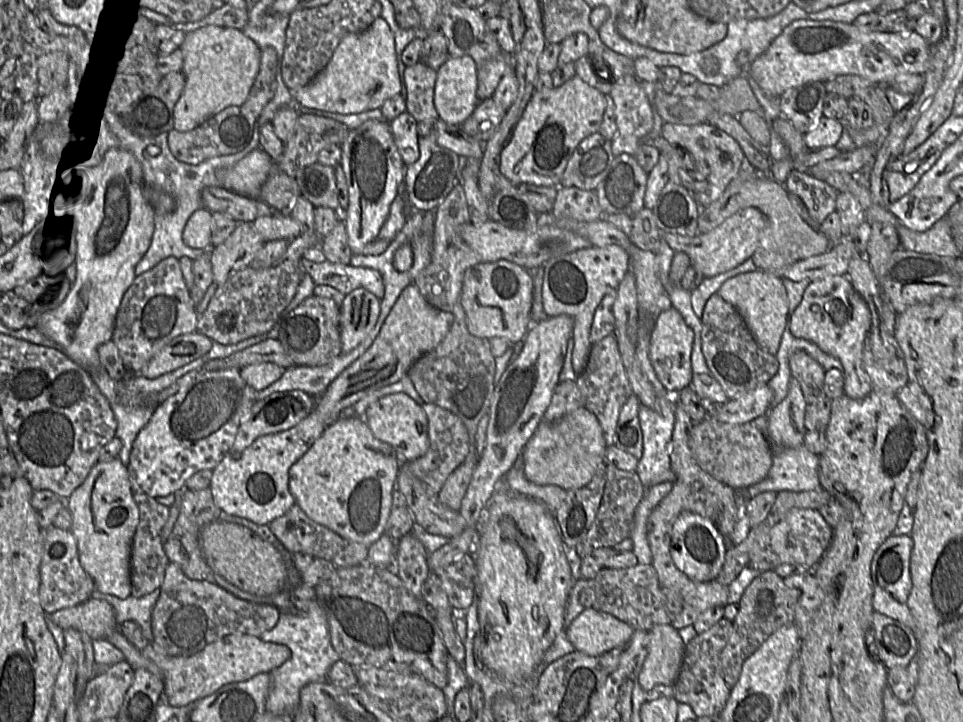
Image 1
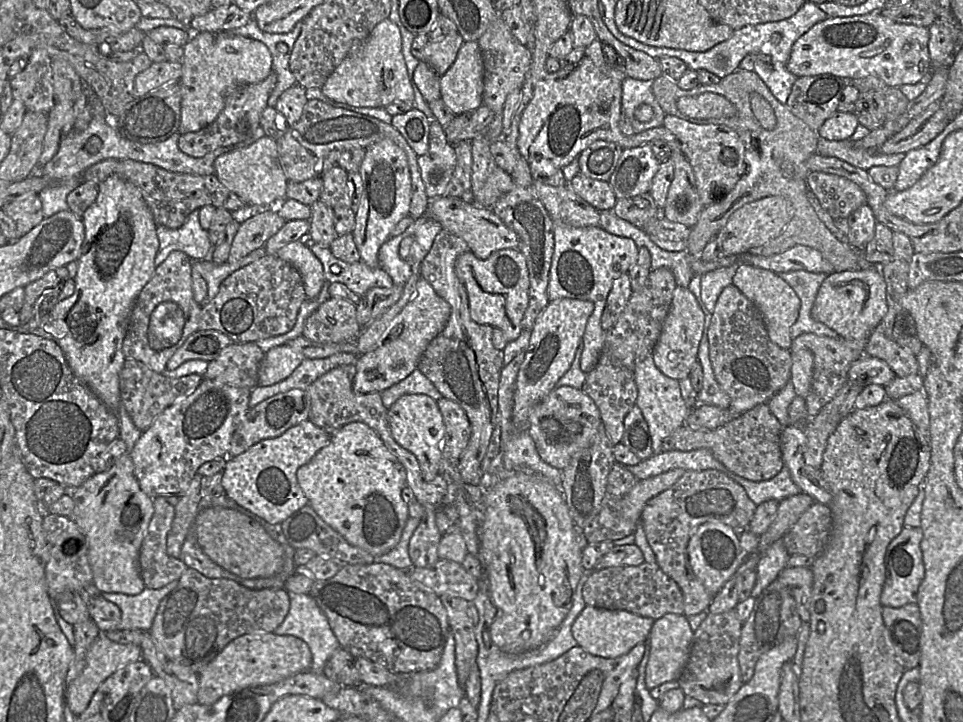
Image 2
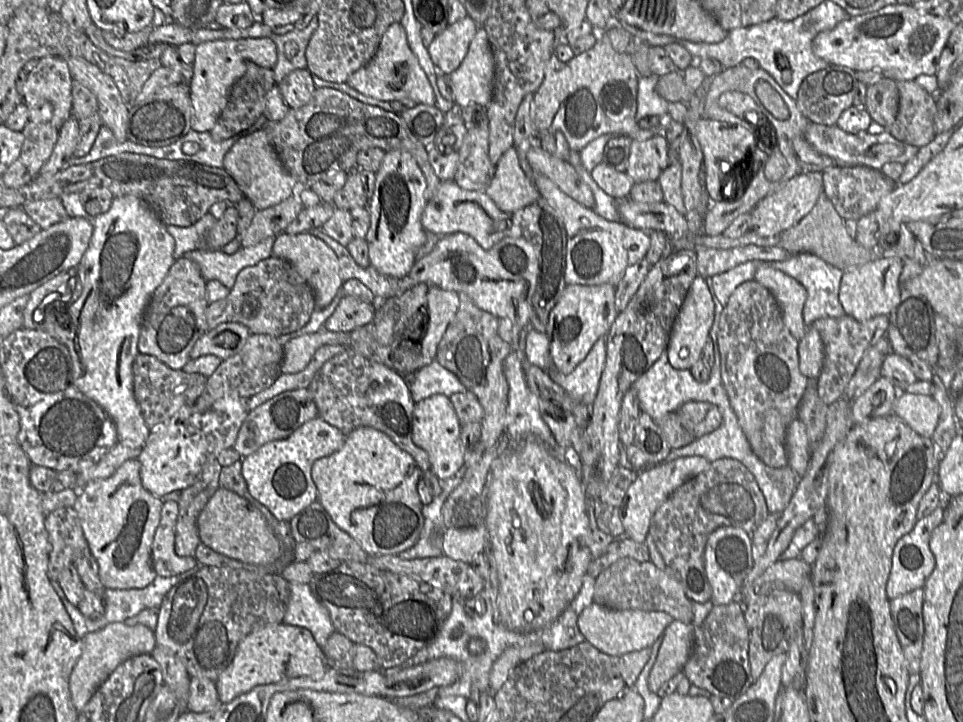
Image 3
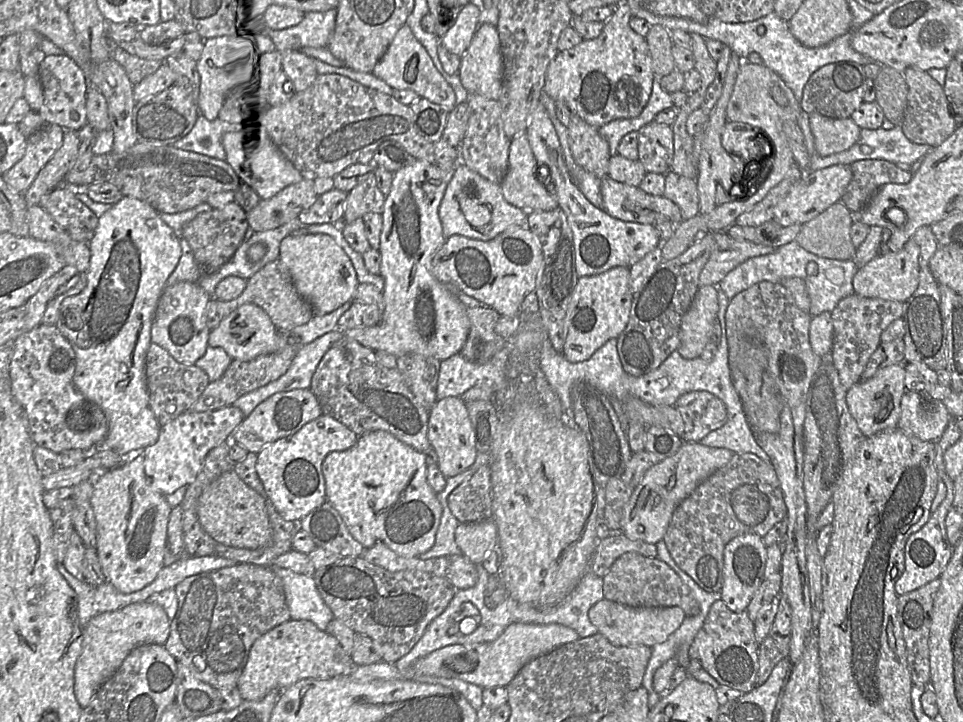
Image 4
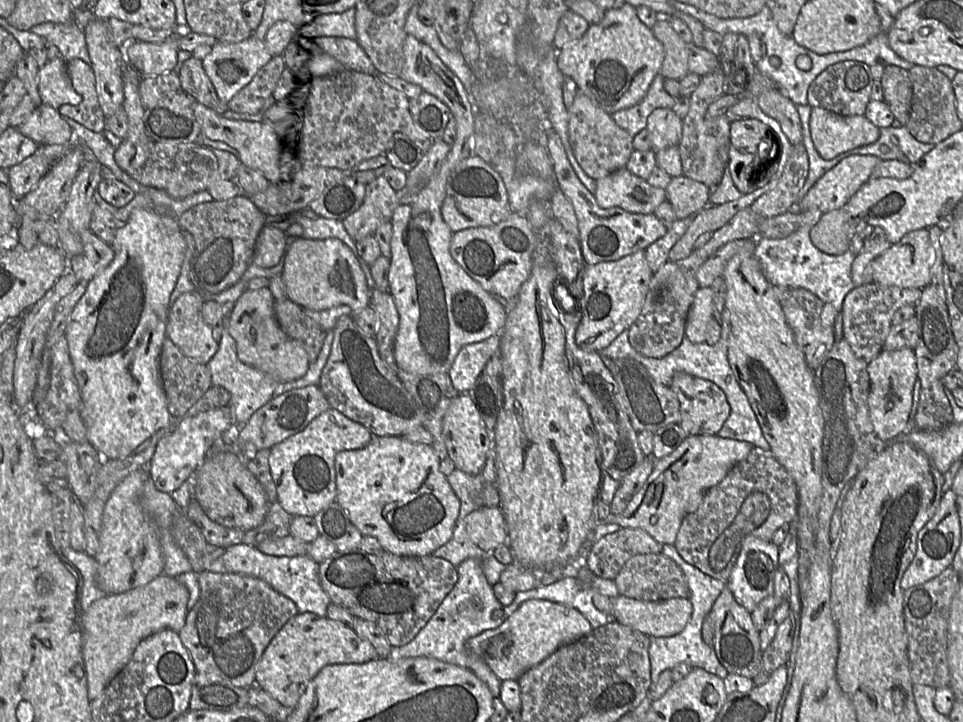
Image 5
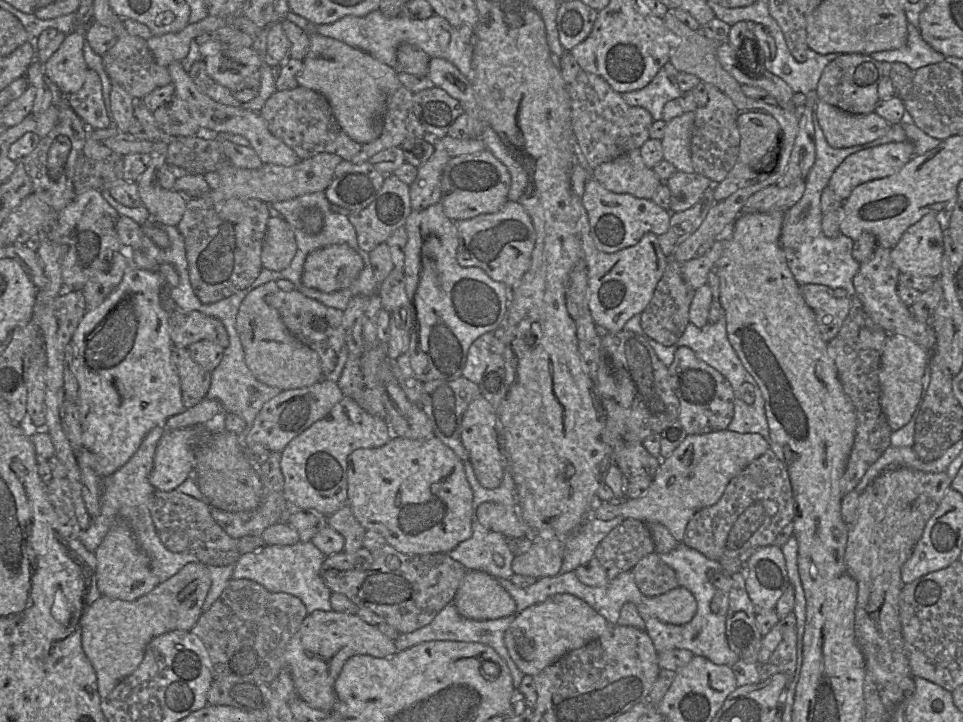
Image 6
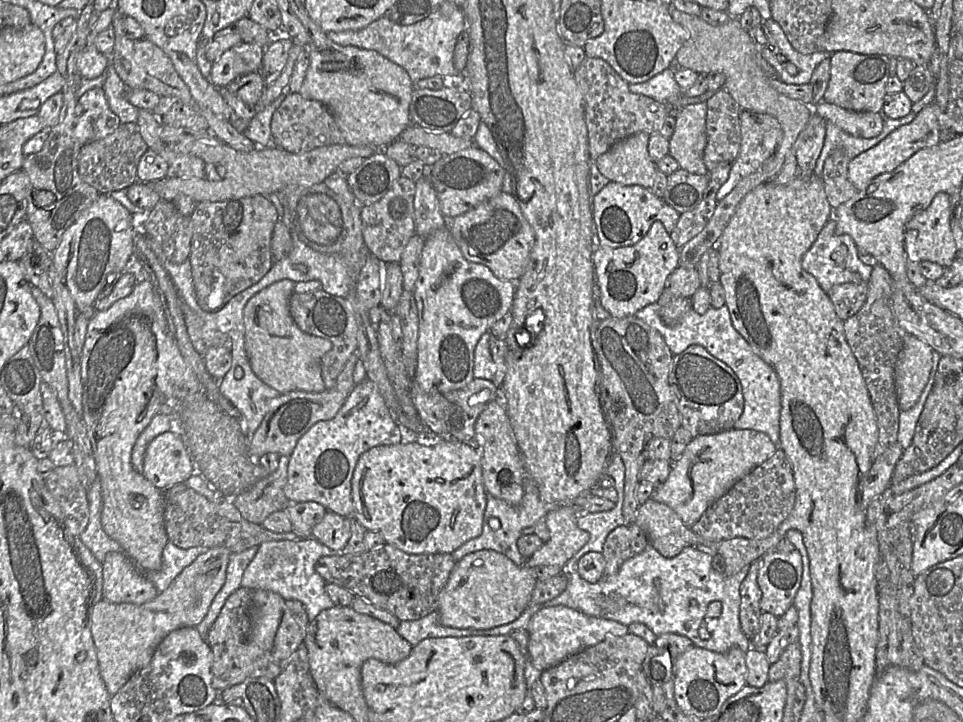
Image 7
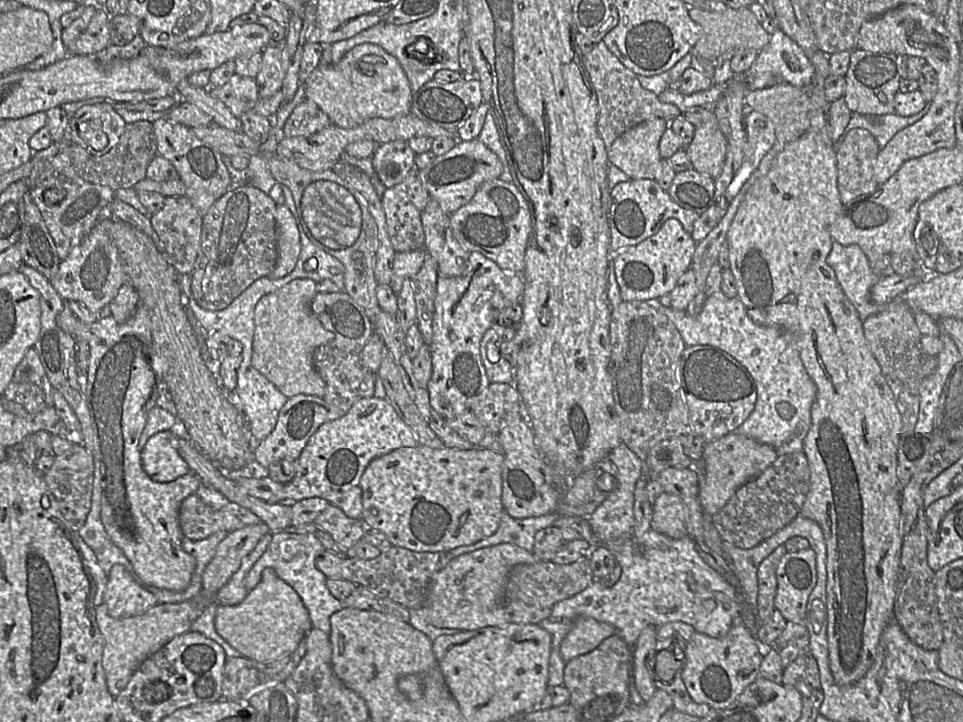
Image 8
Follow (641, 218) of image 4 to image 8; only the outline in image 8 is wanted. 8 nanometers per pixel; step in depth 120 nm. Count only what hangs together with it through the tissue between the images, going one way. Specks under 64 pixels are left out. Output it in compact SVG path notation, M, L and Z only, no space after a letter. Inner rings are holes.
M655 117L645 120L620 135L608 149L610 165L615 165L625 172L631 179L655 179L659 174L661 156L659 142L669 127L664 118Z

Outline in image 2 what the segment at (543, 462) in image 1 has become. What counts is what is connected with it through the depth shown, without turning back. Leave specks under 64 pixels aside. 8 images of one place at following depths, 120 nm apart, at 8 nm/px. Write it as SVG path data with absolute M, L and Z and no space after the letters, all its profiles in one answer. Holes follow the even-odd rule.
M555 387L533 410L528 433L540 458L550 466L563 470L577 453L593 442L601 424L598 407L582 389Z

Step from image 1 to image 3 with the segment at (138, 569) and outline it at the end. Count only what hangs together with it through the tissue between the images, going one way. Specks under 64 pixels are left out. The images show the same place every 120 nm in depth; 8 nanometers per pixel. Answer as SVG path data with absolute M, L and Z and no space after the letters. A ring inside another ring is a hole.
M163 501L158 526L155 530L151 560L158 576L171 577L182 574L197 566L194 557L178 556L175 553L175 526L178 516L178 503Z

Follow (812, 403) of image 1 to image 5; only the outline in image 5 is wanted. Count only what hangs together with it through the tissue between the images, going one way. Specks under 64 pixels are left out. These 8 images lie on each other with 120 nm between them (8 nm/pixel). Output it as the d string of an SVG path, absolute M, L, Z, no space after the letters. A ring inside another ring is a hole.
M879 283L864 284L851 290L843 301L840 314L843 338L850 345L854 355L871 363L883 349L894 313L902 306L915 305L921 294L922 289L900 288Z

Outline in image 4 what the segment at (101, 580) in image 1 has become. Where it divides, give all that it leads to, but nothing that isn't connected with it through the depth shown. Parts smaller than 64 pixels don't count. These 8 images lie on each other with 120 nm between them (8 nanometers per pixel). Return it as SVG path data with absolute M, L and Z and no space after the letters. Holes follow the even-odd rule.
M134 453L126 464L102 472L94 485L91 507L96 522L95 548L105 581L121 593L151 583L164 567L171 507L146 478L142 453Z

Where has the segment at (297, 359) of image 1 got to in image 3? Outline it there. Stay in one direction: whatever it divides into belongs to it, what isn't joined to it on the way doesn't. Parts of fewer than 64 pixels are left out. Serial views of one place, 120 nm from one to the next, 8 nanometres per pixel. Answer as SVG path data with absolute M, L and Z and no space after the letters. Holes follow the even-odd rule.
M344 296L331 316L325 321L323 328L333 332L351 332L370 323L376 310L377 304Z

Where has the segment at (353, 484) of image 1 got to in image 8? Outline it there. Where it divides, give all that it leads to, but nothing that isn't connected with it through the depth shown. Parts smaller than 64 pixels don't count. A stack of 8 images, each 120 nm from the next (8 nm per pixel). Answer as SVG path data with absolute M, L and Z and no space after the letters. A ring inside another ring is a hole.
M418 444L414 447L395 449L387 454L374 458L368 464L360 478L363 506L361 519L365 522L367 528L384 533L392 546L406 548L415 552L449 551L460 546L475 544L496 532L500 524L501 515L503 512L506 512L501 500L503 462L504 456L501 451L492 451L486 448L432 448Z

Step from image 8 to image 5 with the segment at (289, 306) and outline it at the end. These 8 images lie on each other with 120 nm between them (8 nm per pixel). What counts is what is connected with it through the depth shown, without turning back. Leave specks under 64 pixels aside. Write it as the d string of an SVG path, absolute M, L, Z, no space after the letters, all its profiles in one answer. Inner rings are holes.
M269 288L246 290L235 302L228 319L228 331L236 343L238 359L279 381L291 381L303 377L309 360L305 348L287 336L274 314L274 298Z

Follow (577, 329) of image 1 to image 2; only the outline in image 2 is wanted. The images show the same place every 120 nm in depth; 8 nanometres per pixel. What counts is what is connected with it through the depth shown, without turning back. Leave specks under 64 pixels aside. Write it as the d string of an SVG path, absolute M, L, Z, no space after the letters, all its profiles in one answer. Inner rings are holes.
M554 221L554 252L549 275L549 300L552 302L571 298L594 303L581 343L580 368L586 374L597 365L605 347L606 332L601 327L601 316L608 294L614 281L622 274L628 273L634 265L639 249L631 238L611 234L600 226L573 227L562 221Z

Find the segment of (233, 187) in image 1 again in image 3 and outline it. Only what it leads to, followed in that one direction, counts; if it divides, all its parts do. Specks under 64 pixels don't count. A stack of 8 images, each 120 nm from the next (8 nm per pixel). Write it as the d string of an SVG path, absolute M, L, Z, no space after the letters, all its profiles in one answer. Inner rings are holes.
M265 129L257 130L235 142L225 153L222 167L257 210L279 204L296 194L301 187L284 166Z

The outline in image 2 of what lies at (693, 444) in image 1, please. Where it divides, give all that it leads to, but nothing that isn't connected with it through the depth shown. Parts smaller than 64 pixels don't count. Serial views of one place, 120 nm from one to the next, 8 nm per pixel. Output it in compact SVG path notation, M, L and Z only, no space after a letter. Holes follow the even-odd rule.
M764 403L740 414L720 428L694 428L684 423L667 438L667 444L671 450L678 451L709 449L728 472L760 482L773 478L784 466L780 445L782 430L779 420L771 413L767 403Z

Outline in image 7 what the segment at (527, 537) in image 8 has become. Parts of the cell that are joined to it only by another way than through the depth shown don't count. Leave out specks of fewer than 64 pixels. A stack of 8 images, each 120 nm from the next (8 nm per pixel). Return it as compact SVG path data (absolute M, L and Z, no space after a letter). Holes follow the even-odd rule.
M524 473L523 476L522 487L524 494L518 505L510 505L501 499L493 497L487 492L482 532L478 537L465 542L451 553L456 562L465 555L476 551L494 550L504 554L518 565L524 564L526 558L520 554L517 548L517 540L522 535L522 530L533 526L539 520L544 520L547 513L556 508L556 506L554 504L547 504L540 499L534 480L526 473Z

